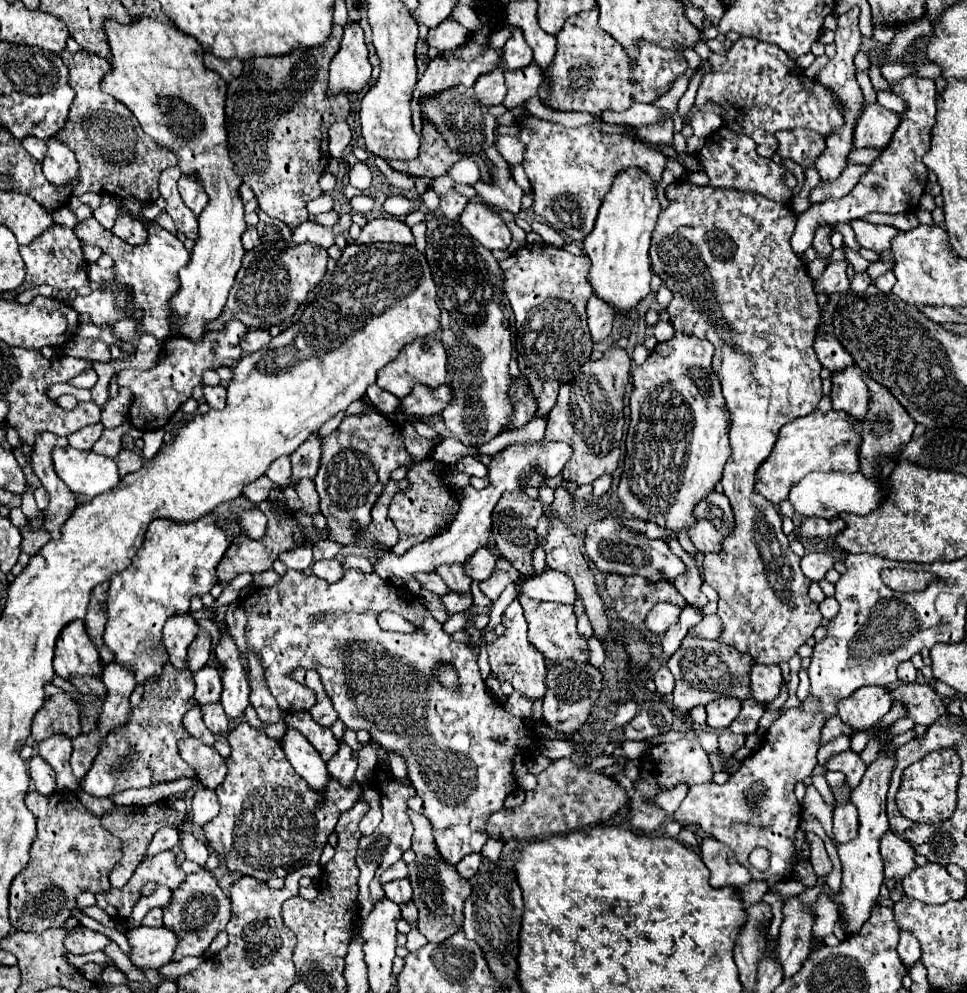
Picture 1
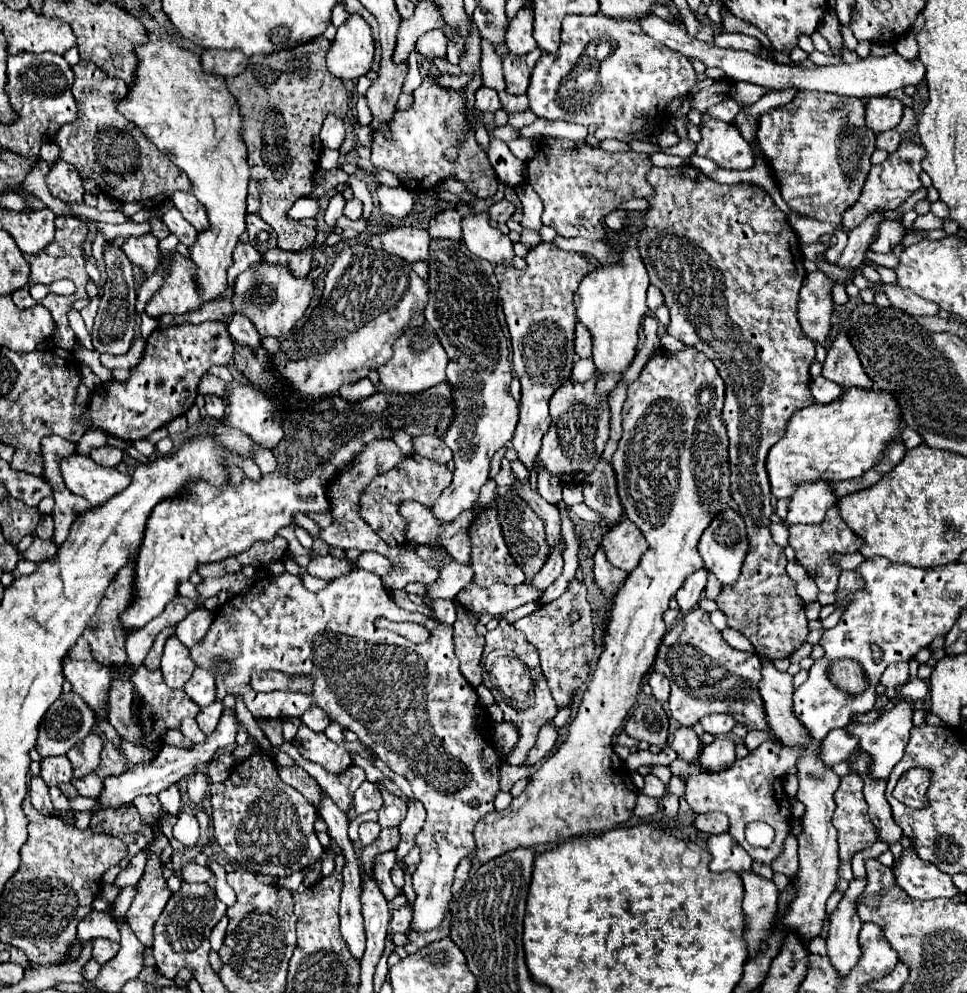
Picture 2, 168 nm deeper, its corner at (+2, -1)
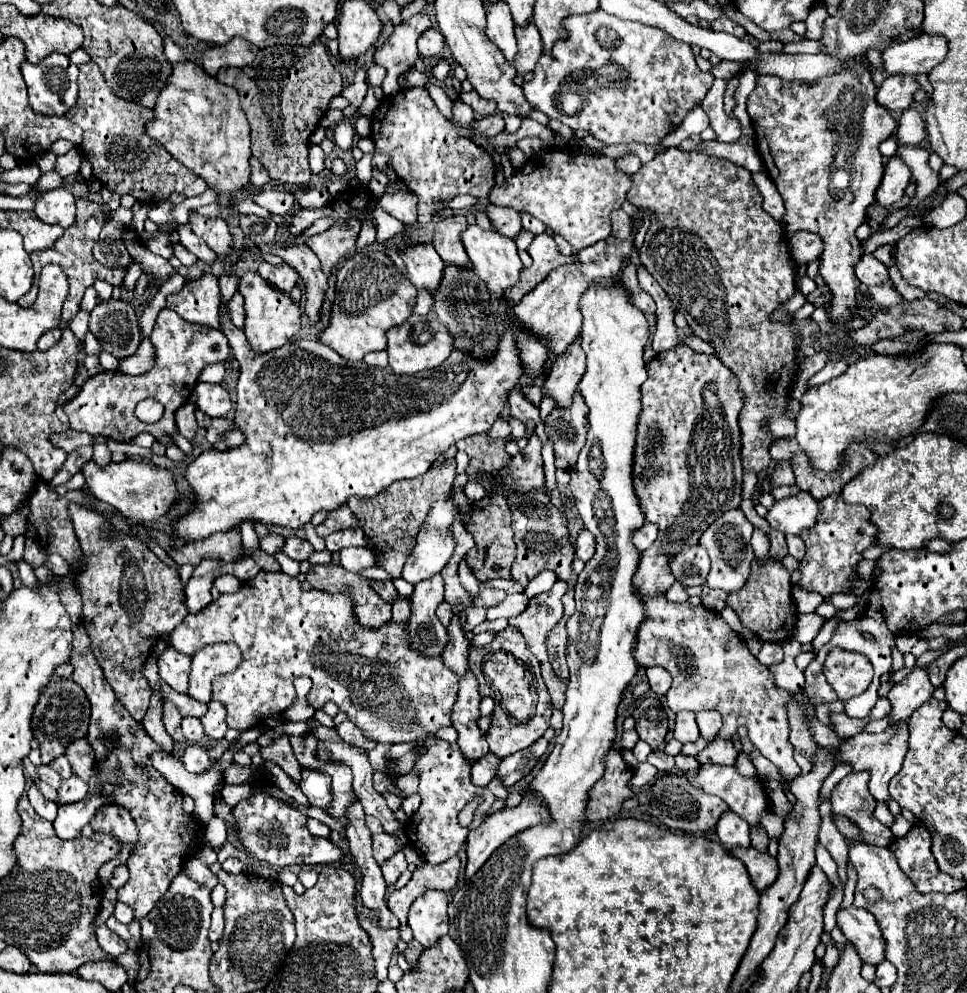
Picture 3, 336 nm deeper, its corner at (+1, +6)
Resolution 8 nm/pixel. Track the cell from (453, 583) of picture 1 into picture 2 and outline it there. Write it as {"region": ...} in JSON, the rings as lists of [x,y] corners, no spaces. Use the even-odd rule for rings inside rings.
{"region":[[[455,603],[455,607],[457,607],[457,621],[453,625],[455,655],[459,659],[459,669],[465,681],[469,681],[469,685],[477,689],[481,685],[481,673],[483,673],[481,671],[481,653],[485,647],[485,637],[475,633],[479,619],[465,609],[461,609],[459,603]]]}

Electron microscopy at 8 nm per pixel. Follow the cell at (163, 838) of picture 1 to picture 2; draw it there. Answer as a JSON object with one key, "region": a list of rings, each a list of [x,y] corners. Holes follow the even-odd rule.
{"region":[[[147,851],[137,853],[137,855],[129,861],[129,865],[117,875],[115,885],[121,887],[121,889],[123,889],[123,887],[129,887],[129,885],[137,885],[139,879],[141,879],[141,875],[143,875],[143,871],[145,871],[145,861],[147,861],[147,857],[149,857]]]}

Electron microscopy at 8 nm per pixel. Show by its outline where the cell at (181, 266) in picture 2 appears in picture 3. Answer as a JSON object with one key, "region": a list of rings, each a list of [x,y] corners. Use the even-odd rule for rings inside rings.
{"region":[[[202,274],[196,280],[186,282],[186,286],[166,298],[168,308],[178,312],[184,320],[204,324],[210,328],[220,328],[218,308],[220,308],[220,290],[218,278],[214,274]]]}

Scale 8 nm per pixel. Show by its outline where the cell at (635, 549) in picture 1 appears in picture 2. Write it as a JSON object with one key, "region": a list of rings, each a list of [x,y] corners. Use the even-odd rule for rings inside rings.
{"region":[[[627,517],[611,531],[607,531],[605,537],[601,537],[601,545],[609,561],[627,573],[637,567],[641,555],[647,551],[647,541],[643,533]]]}

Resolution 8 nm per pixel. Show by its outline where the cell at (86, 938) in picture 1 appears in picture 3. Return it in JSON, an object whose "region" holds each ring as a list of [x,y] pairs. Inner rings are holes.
{"region":[[[100,926],[96,930],[96,938],[98,938],[98,944],[102,946],[102,950],[110,956],[120,956],[128,950],[126,942],[122,942],[122,938],[118,938],[114,932],[110,932],[106,926]]]}

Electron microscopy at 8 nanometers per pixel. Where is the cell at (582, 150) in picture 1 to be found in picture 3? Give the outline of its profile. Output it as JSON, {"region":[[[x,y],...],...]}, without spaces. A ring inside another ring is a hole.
{"region":[[[550,146],[516,170],[512,182],[494,186],[488,200],[498,206],[512,206],[518,212],[530,212],[554,234],[566,238],[574,250],[582,250],[610,236],[610,212],[622,206],[630,188],[632,176],[622,172],[614,158]]]}

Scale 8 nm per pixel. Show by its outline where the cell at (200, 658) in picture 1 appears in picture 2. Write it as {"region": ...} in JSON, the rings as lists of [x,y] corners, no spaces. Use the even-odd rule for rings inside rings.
{"region":[[[205,607],[195,609],[193,613],[189,613],[189,615],[177,625],[175,635],[177,635],[177,639],[179,639],[183,645],[193,647],[197,641],[201,641],[201,639],[205,637],[211,621],[213,621],[213,619],[211,619],[211,613],[209,613]]]}

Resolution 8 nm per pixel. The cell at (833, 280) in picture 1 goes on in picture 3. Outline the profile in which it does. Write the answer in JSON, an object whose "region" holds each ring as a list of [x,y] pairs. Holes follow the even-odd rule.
{"region":[[[890,158],[884,170],[884,178],[876,190],[876,204],[890,208],[894,202],[902,200],[906,186],[910,184],[910,168],[900,158]]]}

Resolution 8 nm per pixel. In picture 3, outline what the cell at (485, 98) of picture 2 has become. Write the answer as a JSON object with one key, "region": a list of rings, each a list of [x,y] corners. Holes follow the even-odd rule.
{"region":[[[476,90],[470,92],[460,92],[460,98],[472,106],[472,110],[480,116],[490,116],[496,114],[496,102],[494,100],[484,100]]]}

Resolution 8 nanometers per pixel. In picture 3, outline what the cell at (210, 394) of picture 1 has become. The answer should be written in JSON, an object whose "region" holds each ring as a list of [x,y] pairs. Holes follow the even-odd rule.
{"region":[[[198,382],[196,388],[194,388],[194,392],[196,392],[196,408],[200,408],[202,412],[206,412],[212,418],[222,418],[232,408],[230,394],[220,384]]]}

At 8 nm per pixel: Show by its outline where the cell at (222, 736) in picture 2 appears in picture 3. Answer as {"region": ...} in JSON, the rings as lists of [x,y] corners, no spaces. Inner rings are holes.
{"region":[[[92,792],[80,802],[60,806],[58,816],[54,820],[54,830],[56,830],[58,838],[70,840],[74,836],[80,836],[82,826],[94,818],[96,810],[110,804],[110,802],[112,802],[110,796],[106,796],[102,792]]]}

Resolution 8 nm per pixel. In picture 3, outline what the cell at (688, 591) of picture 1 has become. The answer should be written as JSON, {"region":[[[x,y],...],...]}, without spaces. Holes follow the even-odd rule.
{"region":[[[650,598],[646,604],[648,618],[638,632],[638,642],[634,650],[634,658],[638,666],[648,668],[648,666],[662,666],[666,668],[674,682],[672,688],[666,694],[668,706],[674,714],[690,710],[690,712],[700,712],[700,710],[716,710],[722,712],[724,726],[722,726],[722,736],[730,738],[736,734],[740,726],[748,728],[748,738],[756,746],[756,750],[766,756],[770,762],[774,762],[780,772],[786,776],[786,780],[792,780],[800,774],[800,766],[792,758],[792,746],[788,740],[790,728],[786,726],[786,710],[782,710],[782,702],[786,702],[786,694],[782,690],[774,688],[774,678],[770,678],[768,666],[760,664],[756,656],[746,650],[746,640],[738,636],[722,618],[718,612],[698,604],[672,604],[666,598]]]}

